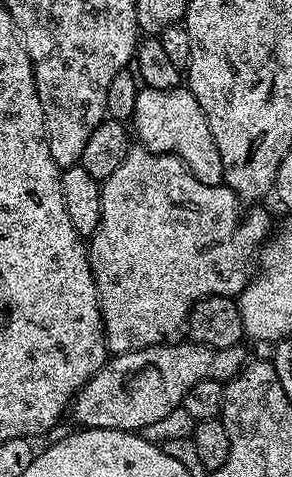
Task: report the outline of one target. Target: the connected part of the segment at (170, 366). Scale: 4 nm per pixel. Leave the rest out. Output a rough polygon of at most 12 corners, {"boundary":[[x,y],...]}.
{"boundary":[[241,345],[115,354],[74,395],[87,430],[141,432],[192,384],[225,384]]}

